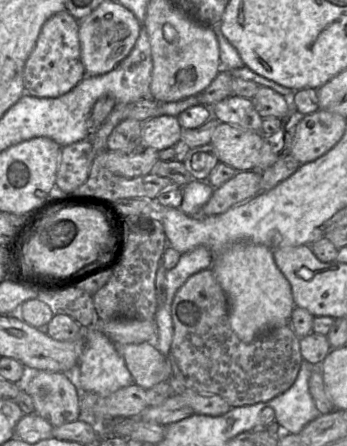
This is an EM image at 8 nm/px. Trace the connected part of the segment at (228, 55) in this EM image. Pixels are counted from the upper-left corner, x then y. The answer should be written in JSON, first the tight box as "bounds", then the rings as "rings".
{"bounds":[211,22,295,98],"rings":[[[220,22],[215,23],[211,28],[216,34],[219,43],[220,72],[227,71],[233,78],[242,78],[244,80],[256,82],[260,86],[266,86],[273,89],[285,98],[292,98],[295,91],[258,75],[244,65],[236,48],[223,35]]]}

